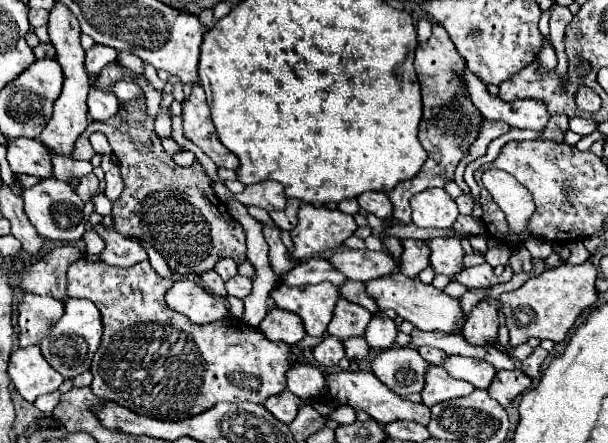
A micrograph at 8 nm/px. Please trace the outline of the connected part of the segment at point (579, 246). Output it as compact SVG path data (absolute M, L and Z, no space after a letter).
M573 241L573 243L568 243L567 247L571 251L571 257L566 261L567 264L576 265L579 263L585 262L589 256L590 253L585 248L583 241Z

